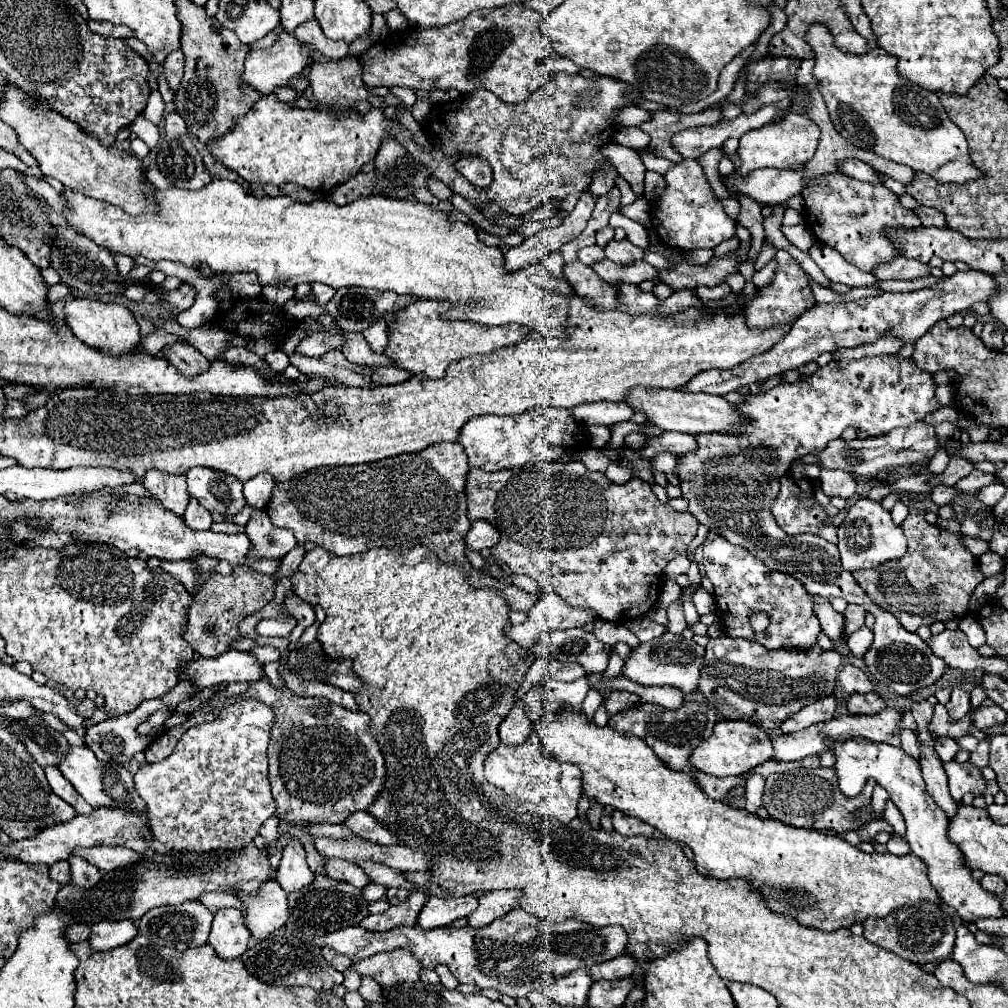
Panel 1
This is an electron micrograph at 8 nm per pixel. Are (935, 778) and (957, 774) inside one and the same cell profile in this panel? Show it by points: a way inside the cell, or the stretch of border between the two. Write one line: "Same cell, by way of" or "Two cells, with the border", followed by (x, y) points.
Two cells, with the border (943, 763), (947, 775), (950, 795), (952, 796), (952, 799), (954, 799), (954, 801), (956, 801), (956, 803), (958, 804)

